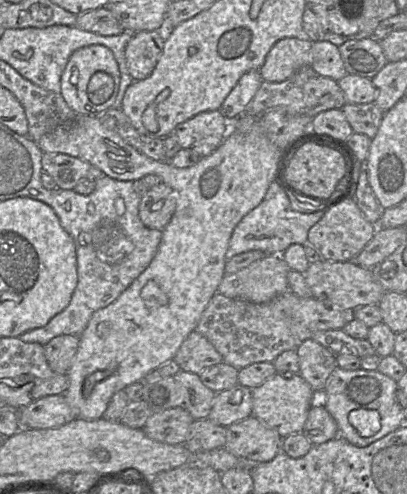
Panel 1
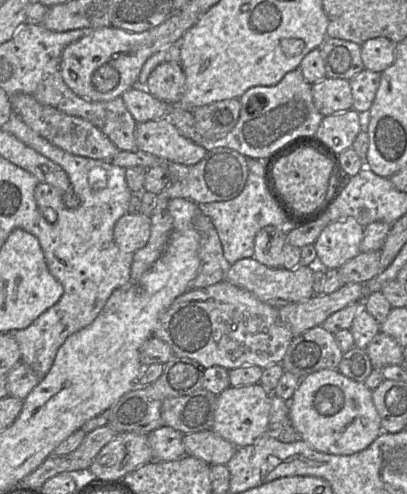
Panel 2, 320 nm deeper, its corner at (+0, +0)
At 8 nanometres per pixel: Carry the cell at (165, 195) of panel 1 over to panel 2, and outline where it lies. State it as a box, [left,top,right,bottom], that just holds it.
[114,213,151,252]

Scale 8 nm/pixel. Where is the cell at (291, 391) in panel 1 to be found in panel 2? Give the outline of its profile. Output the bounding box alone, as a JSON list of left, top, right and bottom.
[211,383,270,448]

